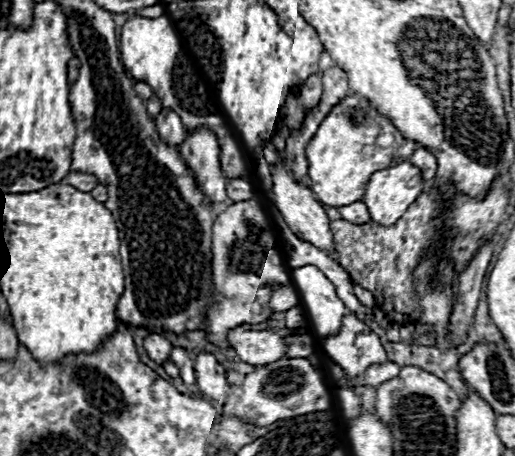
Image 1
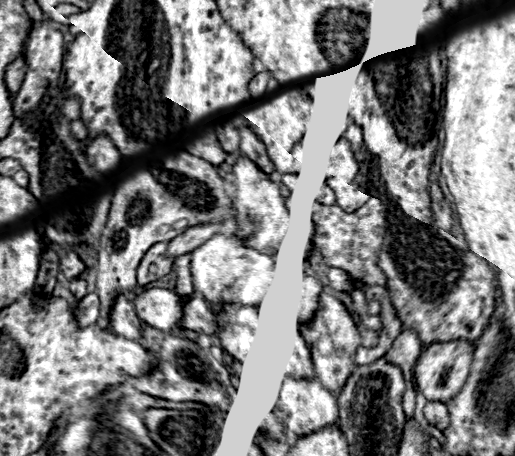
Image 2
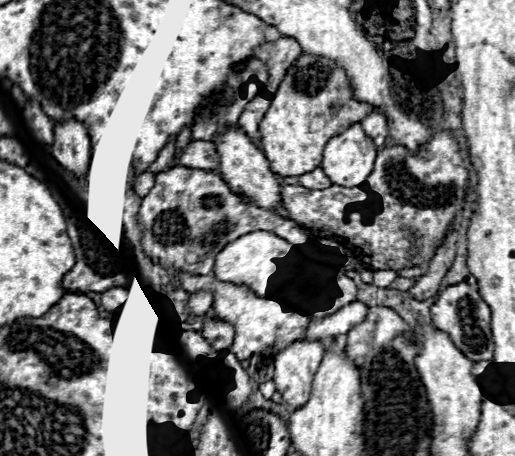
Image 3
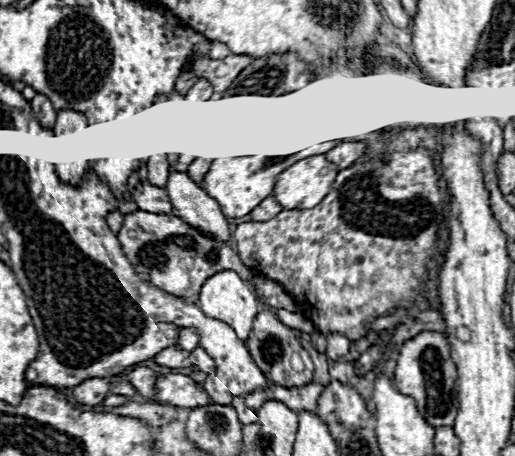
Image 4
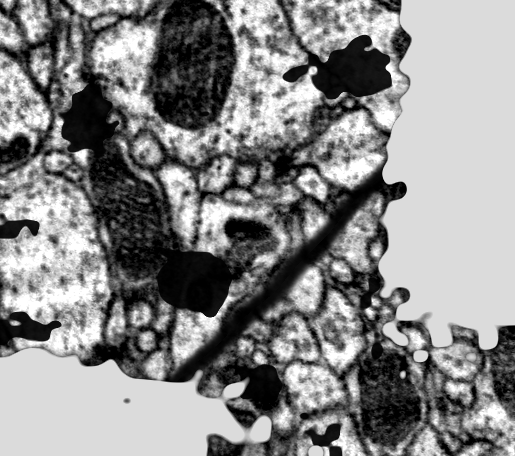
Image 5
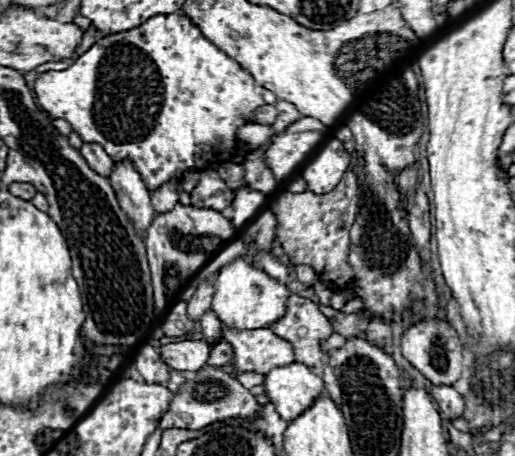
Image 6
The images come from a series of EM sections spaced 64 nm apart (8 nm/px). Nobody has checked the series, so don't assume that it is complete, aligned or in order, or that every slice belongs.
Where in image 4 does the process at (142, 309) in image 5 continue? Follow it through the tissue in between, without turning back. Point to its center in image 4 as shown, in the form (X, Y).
(92, 392)

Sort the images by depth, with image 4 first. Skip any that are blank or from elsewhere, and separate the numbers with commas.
4, 3, 1, 6, 2, 5

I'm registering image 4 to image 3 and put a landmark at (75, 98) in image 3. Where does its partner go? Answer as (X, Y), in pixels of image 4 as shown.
(78, 103)

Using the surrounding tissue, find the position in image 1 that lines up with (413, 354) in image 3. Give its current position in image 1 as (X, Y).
(446, 404)

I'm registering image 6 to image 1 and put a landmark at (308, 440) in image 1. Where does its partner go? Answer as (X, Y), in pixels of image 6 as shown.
(236, 438)

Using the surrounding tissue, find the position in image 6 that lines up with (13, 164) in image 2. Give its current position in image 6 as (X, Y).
(28, 189)

